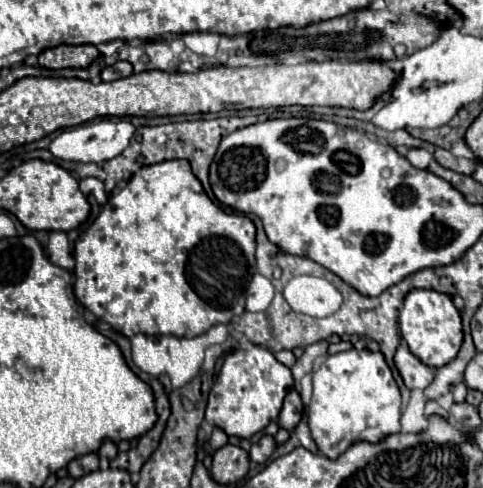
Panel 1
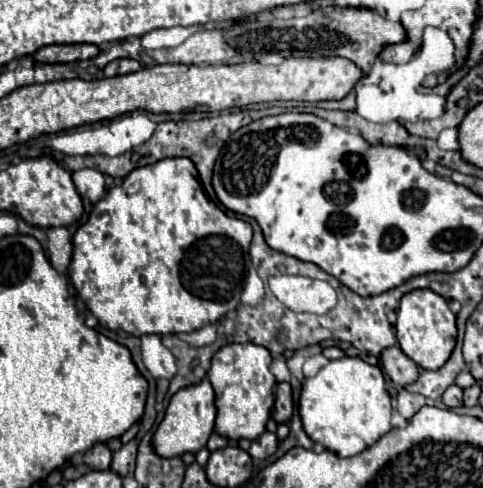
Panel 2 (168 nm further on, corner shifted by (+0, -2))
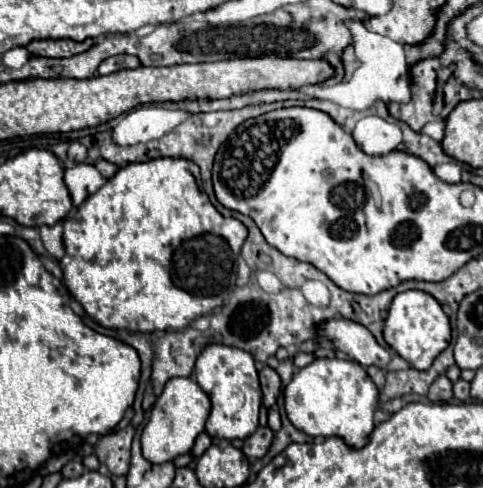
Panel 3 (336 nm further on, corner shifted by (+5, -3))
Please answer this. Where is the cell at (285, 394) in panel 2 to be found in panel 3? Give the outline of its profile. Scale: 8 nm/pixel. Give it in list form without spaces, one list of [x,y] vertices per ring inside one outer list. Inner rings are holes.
[[[270,366],[260,368],[260,386],[262,386],[262,394],[264,394],[264,406],[272,408],[278,400],[280,394],[280,376],[276,374],[276,370],[272,370]]]

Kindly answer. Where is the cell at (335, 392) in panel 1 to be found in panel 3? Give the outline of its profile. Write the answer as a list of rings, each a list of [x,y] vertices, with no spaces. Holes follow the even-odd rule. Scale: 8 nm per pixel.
[[[316,358],[298,370],[284,388],[284,406],[290,422],[312,438],[342,438],[350,448],[358,450],[368,444],[374,430],[374,412],[378,410],[378,388],[366,370],[352,360]]]

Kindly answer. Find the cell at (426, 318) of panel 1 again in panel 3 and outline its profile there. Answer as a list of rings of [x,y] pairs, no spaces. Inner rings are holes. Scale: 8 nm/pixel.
[[[406,290],[396,294],[392,306],[388,310],[388,318],[384,324],[384,340],[390,348],[398,352],[412,368],[428,370],[434,358],[446,350],[450,342],[450,320],[444,314],[442,306],[428,292],[422,290]]]

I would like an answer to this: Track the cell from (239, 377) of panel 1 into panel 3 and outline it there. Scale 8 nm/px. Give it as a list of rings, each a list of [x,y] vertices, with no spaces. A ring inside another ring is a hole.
[[[210,344],[196,360],[194,368],[196,382],[212,400],[212,412],[206,422],[206,432],[212,438],[248,438],[258,428],[258,412],[262,406],[262,392],[258,382],[258,370],[254,356],[246,350],[224,346],[224,344]]]

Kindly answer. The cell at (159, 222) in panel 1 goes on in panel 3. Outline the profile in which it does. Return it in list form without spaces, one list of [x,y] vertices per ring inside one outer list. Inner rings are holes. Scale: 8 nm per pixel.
[[[156,158],[150,162],[138,162],[128,164],[120,168],[114,178],[110,178],[96,194],[86,198],[86,202],[76,210],[76,214],[68,220],[64,220],[64,258],[60,260],[62,272],[64,272],[64,284],[70,290],[70,294],[82,304],[88,316],[92,316],[100,326],[104,328],[124,328],[132,332],[154,332],[154,330],[184,330],[188,328],[196,318],[210,314],[214,308],[222,306],[228,300],[230,294],[230,280],[236,268],[236,260],[240,254],[240,248],[248,236],[246,226],[240,220],[226,220],[220,216],[220,212],[210,204],[210,198],[206,196],[201,187],[200,169],[192,160],[186,158]]]

